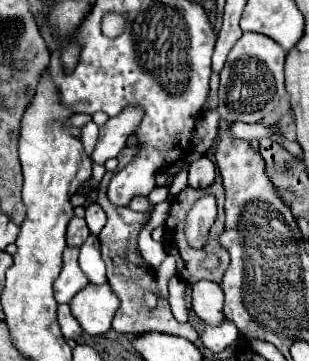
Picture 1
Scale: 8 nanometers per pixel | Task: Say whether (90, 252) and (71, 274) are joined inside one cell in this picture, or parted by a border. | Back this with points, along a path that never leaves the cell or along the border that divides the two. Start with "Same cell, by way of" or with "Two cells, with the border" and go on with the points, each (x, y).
Two cells, with the border (80, 247), (79, 265), (82, 269), (82, 272), (84, 272), (86, 278), (89, 280), (89, 283)

